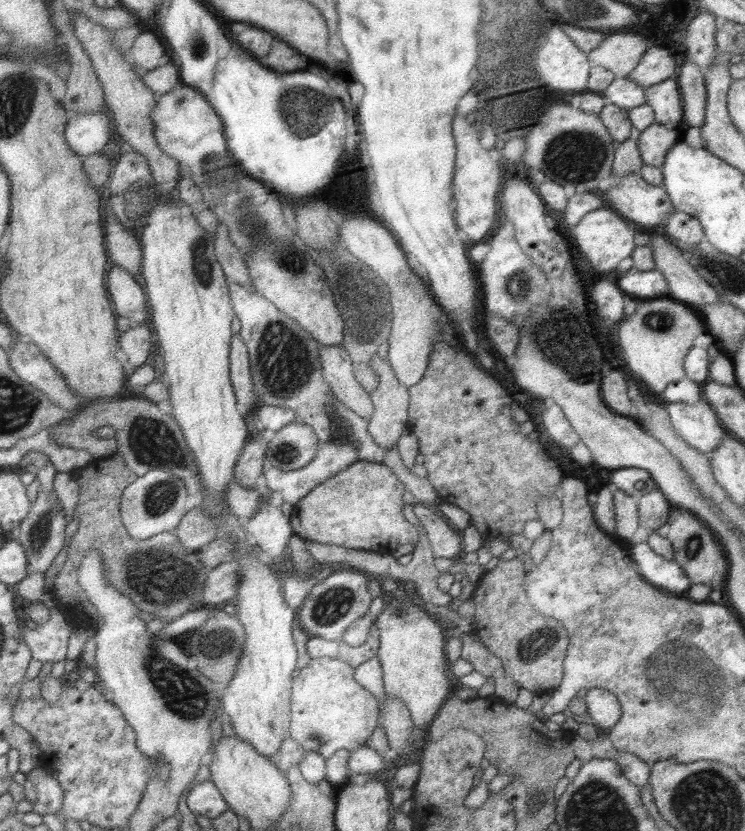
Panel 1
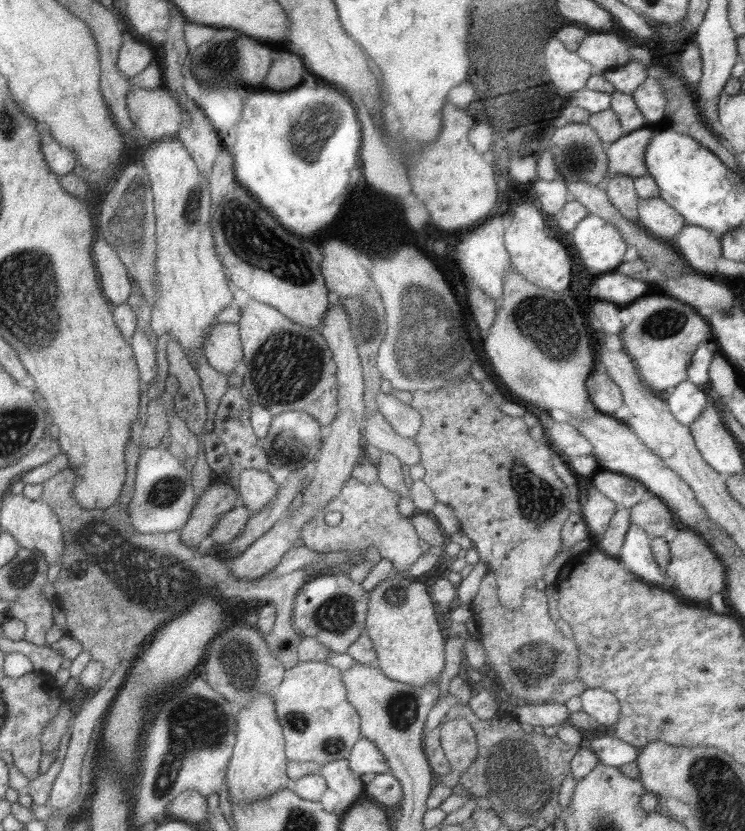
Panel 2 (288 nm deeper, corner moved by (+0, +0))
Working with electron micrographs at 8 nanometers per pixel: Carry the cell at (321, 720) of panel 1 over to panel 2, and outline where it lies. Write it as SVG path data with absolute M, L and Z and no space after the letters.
M297 662L293 668L285 670L281 684L269 694L285 738L287 760L325 766L349 758L353 744L361 738L361 718L347 702L347 688L341 684L341 670L325 662Z

